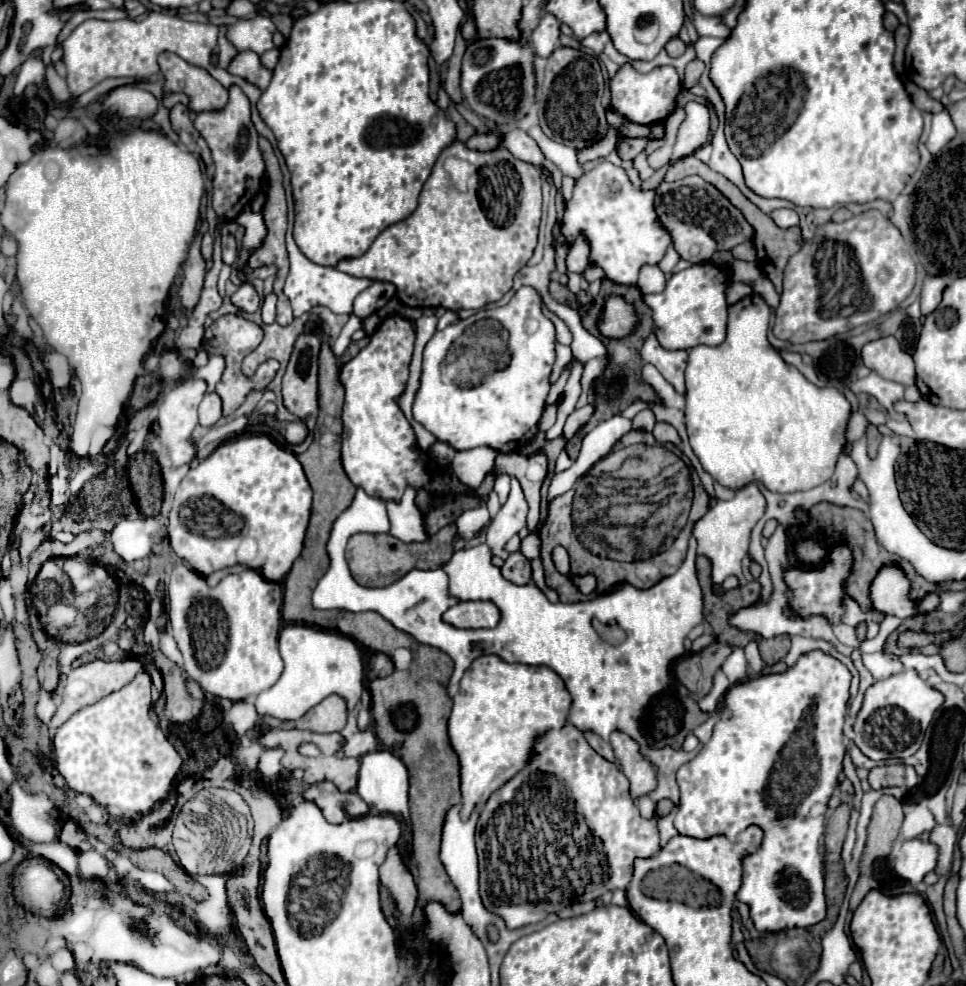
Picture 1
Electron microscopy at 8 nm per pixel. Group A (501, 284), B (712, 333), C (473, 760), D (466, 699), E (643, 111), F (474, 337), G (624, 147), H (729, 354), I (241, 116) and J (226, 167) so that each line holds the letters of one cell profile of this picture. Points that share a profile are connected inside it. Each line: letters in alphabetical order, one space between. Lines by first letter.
A
B
C D
E
F
G
H
I J

